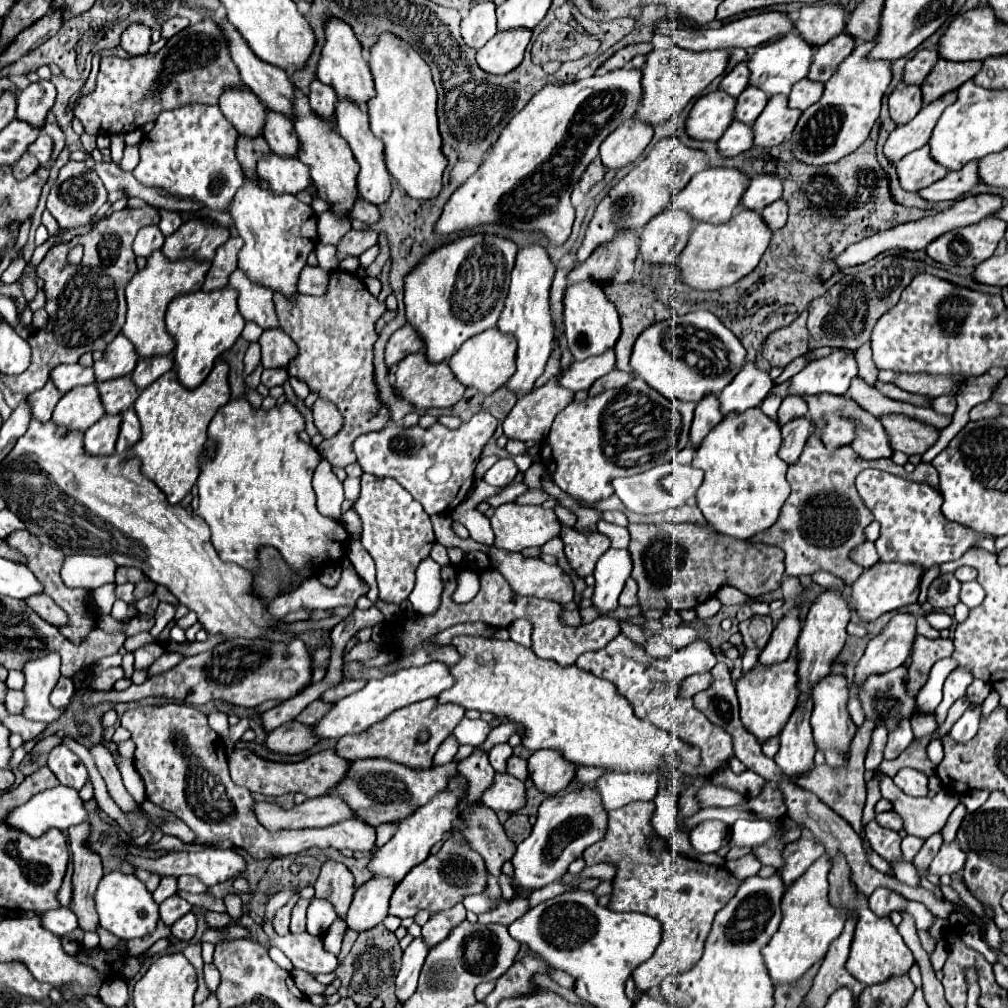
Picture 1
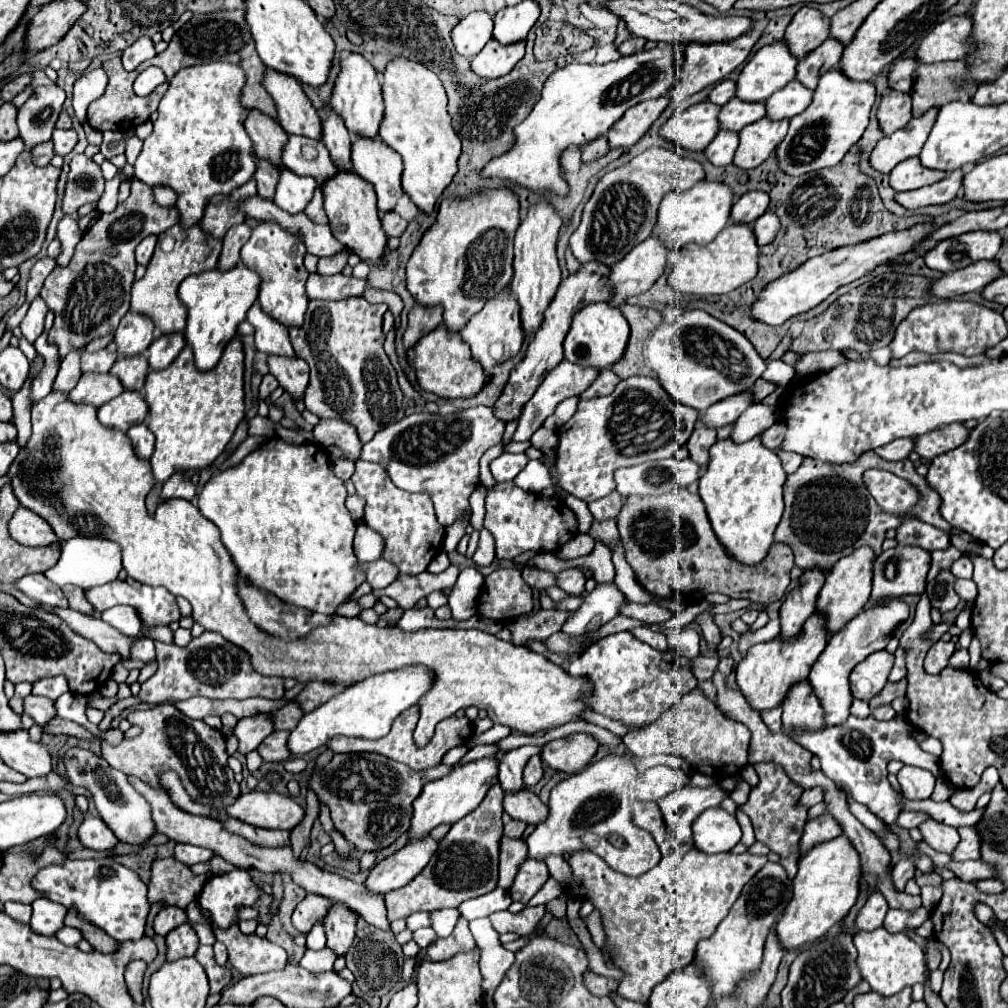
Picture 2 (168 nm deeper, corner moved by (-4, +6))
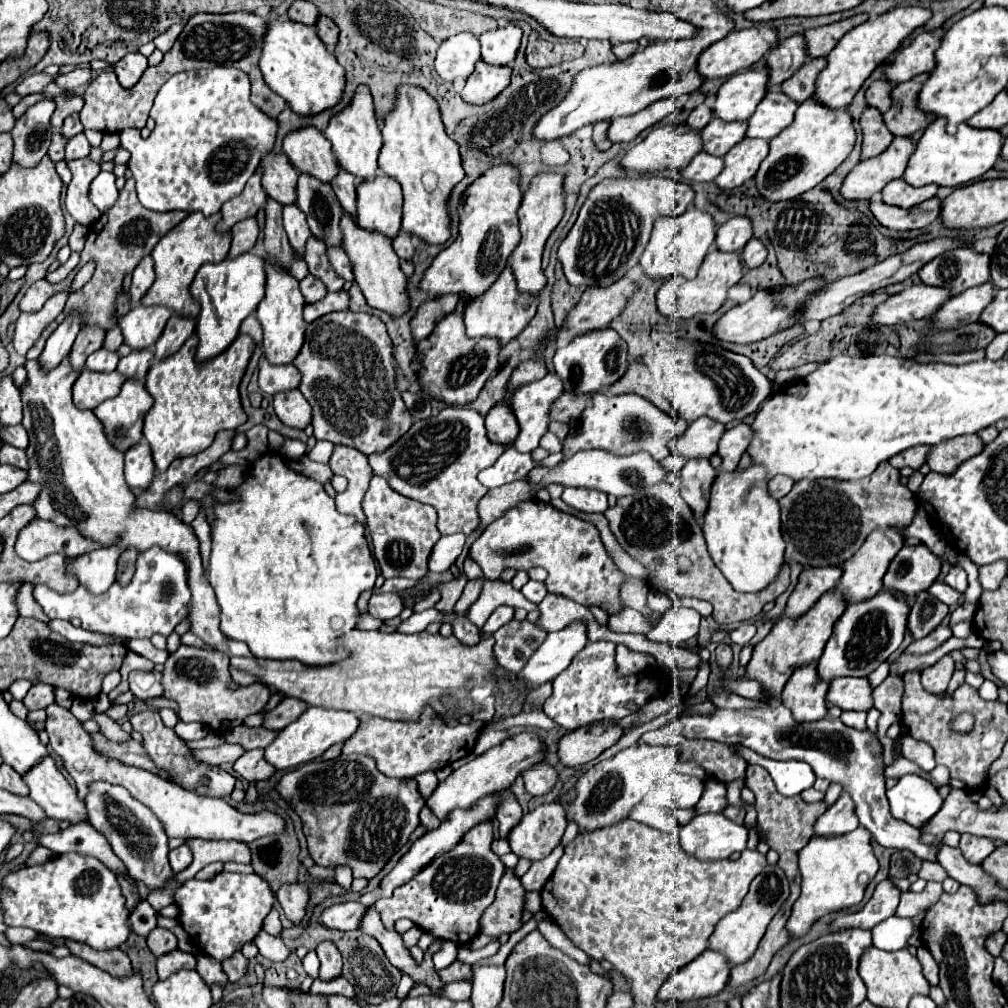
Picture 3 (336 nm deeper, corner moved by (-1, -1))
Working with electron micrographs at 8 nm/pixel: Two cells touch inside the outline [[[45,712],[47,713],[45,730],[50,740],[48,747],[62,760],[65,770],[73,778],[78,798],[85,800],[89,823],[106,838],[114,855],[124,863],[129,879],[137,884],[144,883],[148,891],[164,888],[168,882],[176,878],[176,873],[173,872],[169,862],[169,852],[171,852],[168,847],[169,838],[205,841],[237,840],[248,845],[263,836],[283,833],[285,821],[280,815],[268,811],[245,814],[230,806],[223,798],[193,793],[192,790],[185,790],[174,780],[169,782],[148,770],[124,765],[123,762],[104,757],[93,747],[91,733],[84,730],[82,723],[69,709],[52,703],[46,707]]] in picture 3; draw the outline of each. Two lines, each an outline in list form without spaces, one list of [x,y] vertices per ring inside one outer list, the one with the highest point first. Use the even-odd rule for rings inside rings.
[[[52,703],[46,707],[45,712],[47,713],[45,730],[50,740],[48,747],[62,760],[65,770],[73,778],[80,800],[86,799],[93,782],[101,781],[123,786],[131,796],[156,814],[169,838],[237,840],[248,845],[263,836],[283,833],[285,821],[280,815],[268,811],[245,814],[230,806],[223,798],[193,793],[192,790],[185,790],[174,780],[169,782],[148,770],[124,765],[123,762],[104,757],[93,747],[91,733],[84,730],[82,723],[69,709]]]
[[[93,782],[90,786],[85,805],[89,823],[106,838],[119,861],[124,863],[129,879],[144,883],[148,891],[161,889],[176,878],[169,862],[169,836],[163,823],[145,804],[131,796],[123,786],[108,782]]]

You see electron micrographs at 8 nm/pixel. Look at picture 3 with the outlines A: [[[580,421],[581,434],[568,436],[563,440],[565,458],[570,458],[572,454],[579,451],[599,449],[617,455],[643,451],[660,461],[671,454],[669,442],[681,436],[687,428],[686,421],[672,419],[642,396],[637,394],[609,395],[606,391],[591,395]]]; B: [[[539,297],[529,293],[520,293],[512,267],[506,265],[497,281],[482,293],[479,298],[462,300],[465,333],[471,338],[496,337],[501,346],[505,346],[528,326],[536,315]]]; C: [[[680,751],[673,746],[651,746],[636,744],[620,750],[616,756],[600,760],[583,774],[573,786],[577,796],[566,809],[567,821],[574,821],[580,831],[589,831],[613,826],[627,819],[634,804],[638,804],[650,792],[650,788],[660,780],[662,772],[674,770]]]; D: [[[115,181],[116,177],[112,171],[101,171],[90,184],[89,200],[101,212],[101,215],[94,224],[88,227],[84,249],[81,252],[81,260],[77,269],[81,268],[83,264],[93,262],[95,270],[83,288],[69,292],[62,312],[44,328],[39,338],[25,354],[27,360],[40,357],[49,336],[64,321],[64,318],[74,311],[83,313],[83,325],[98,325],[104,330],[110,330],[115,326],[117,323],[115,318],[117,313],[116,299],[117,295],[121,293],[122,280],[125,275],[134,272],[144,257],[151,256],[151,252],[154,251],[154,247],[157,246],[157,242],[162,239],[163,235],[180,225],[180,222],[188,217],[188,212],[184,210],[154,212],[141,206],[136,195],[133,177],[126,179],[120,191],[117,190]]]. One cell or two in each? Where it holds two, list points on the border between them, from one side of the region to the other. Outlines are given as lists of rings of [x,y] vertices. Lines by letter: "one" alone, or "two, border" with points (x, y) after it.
A: one
B: one
C: one
D: two, border (119, 191), (113, 204), (101, 214)

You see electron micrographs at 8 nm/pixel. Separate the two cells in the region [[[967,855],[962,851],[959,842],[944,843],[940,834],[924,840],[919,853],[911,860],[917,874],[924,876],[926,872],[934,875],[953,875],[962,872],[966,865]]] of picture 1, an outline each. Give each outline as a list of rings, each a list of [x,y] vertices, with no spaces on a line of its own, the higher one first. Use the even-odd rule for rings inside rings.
[[[941,833],[924,840],[919,853],[911,860],[917,874],[924,876],[926,872],[928,872],[929,866],[931,866],[931,862],[933,862],[933,858],[937,855],[937,852],[939,852],[939,848],[943,842]]]
[[[954,840],[951,843],[944,843],[939,848],[939,852],[933,858],[928,872],[934,875],[953,875],[957,871],[962,872],[966,865],[967,855],[962,851],[959,842]]]

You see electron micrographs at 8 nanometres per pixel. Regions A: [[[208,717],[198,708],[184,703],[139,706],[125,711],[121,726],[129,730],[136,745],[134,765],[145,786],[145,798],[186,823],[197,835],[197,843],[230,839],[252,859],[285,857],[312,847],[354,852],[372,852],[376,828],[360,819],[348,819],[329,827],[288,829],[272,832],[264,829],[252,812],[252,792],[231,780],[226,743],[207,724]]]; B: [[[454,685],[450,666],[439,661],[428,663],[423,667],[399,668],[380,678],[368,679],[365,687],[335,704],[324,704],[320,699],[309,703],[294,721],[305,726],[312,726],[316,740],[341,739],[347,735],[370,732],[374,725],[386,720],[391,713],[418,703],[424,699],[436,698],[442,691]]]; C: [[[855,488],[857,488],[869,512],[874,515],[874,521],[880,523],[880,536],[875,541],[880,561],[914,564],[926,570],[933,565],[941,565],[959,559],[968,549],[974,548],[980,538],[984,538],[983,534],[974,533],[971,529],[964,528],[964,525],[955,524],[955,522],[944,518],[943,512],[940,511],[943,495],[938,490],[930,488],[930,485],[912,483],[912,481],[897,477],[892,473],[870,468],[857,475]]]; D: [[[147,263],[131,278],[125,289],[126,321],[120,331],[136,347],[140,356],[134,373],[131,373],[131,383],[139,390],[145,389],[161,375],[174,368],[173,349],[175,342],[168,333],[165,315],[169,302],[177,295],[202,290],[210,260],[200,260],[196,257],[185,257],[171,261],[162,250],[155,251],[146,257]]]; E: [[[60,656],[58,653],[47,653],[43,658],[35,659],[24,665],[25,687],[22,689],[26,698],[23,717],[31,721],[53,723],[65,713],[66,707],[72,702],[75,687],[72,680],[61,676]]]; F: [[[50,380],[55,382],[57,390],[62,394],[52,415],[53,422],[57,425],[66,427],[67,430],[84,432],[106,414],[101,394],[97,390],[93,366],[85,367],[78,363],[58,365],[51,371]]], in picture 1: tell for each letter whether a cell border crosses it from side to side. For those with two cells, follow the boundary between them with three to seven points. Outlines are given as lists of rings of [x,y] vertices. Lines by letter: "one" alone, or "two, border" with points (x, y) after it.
A: one
B: two, border (332, 704), (322, 715), (312, 726)
C: one
D: two, border (171, 352), (155, 355), (140, 358)
E: two, border (61, 676), (51, 689), (49, 701), (55, 706), (65, 708)
F: two, border (96, 383), (73, 386), (62, 394)

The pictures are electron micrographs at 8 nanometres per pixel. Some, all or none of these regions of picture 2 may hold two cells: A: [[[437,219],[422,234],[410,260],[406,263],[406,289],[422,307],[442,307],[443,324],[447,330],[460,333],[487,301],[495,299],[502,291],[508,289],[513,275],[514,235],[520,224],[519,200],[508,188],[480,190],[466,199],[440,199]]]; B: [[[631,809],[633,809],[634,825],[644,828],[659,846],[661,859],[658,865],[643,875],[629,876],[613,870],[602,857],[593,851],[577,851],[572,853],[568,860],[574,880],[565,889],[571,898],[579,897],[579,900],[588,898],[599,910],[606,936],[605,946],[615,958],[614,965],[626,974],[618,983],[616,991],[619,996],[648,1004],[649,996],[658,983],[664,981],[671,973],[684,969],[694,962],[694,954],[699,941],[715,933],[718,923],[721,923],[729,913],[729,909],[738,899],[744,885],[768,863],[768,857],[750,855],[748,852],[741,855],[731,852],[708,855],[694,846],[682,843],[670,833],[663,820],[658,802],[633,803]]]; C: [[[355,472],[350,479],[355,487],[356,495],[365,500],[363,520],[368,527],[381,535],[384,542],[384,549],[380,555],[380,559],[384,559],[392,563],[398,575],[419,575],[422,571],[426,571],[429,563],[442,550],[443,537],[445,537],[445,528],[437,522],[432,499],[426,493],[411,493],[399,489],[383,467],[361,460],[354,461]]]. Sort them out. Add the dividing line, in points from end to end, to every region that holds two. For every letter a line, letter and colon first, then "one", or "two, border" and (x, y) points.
A: one
B: one
C: one

